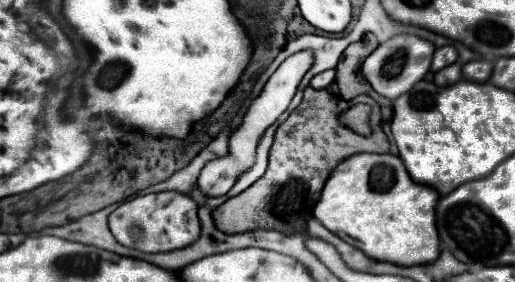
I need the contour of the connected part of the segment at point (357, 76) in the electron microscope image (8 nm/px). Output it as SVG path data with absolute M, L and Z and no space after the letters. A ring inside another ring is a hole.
M364 34L362 40L350 44L344 54L342 60L336 66L336 84L340 88L340 96L344 100L352 100L358 94L368 94L372 96L372 86L364 80L362 72L360 72L360 64L366 60L366 56L378 46L380 42L372 36L372 34Z

